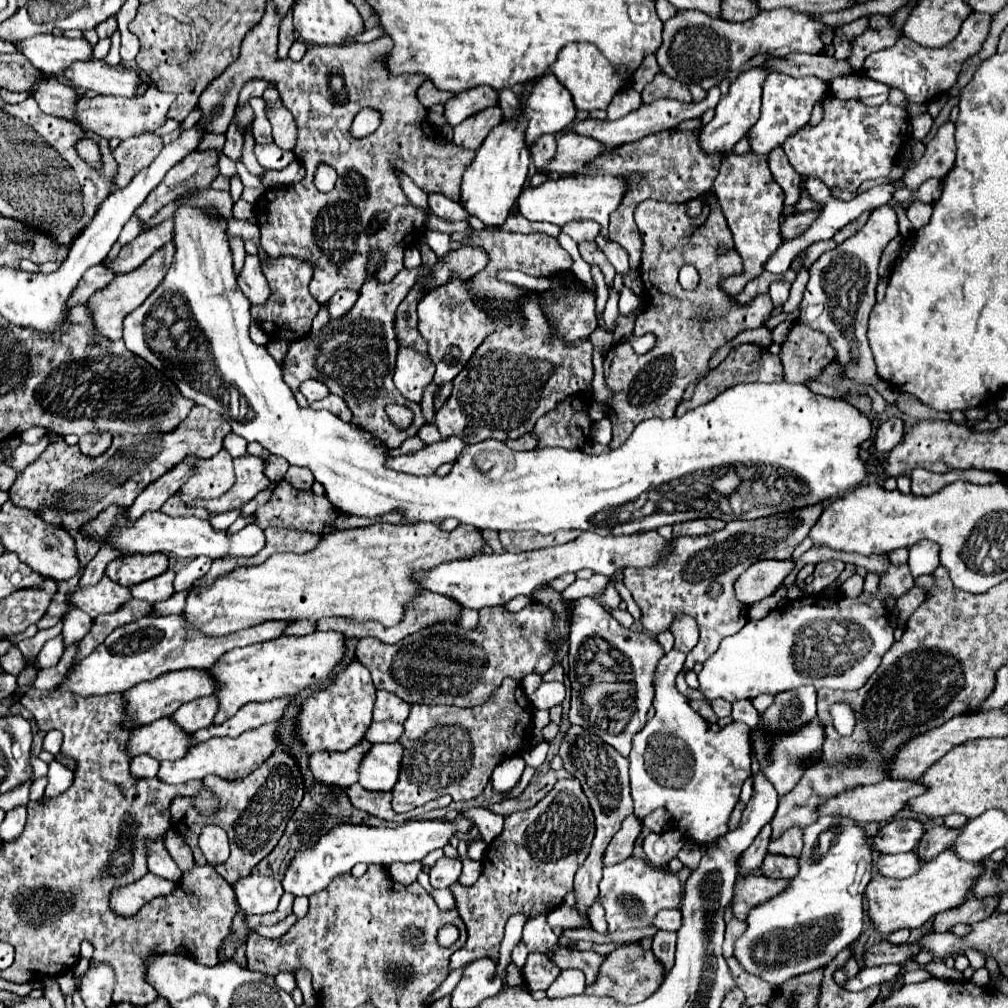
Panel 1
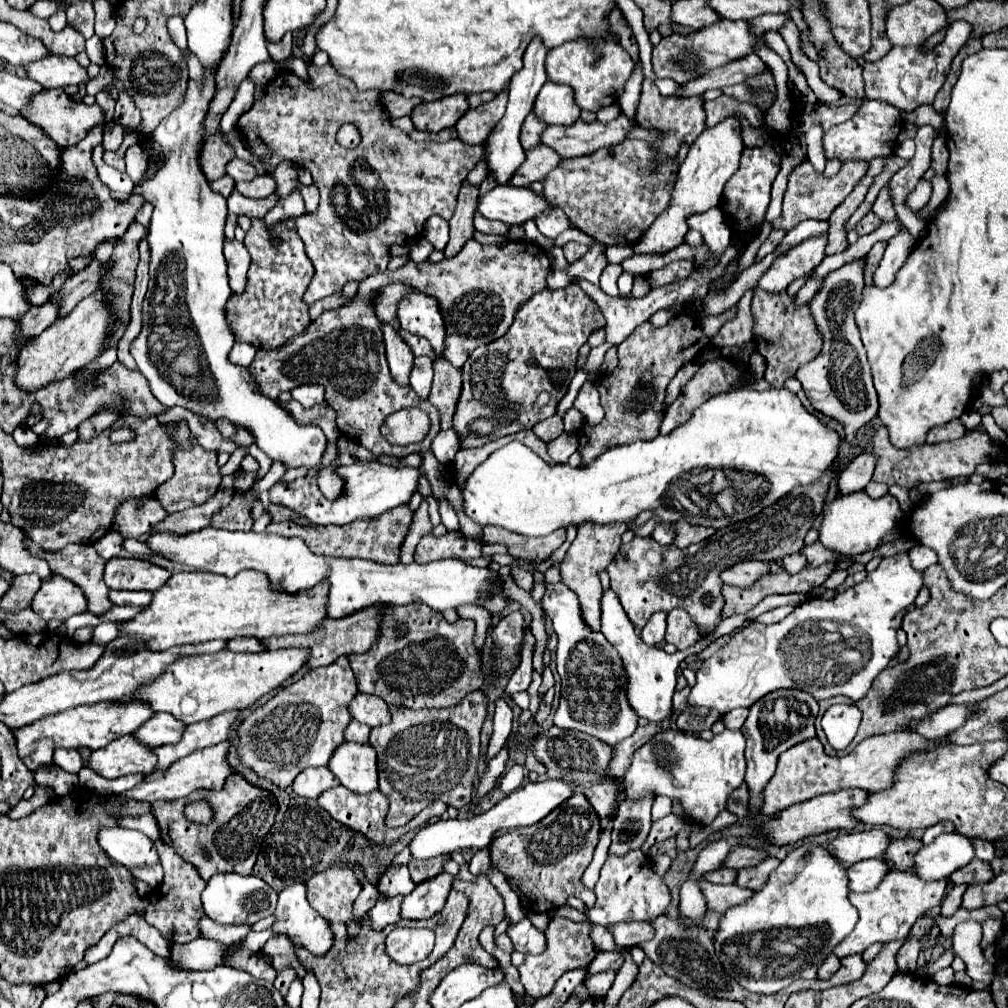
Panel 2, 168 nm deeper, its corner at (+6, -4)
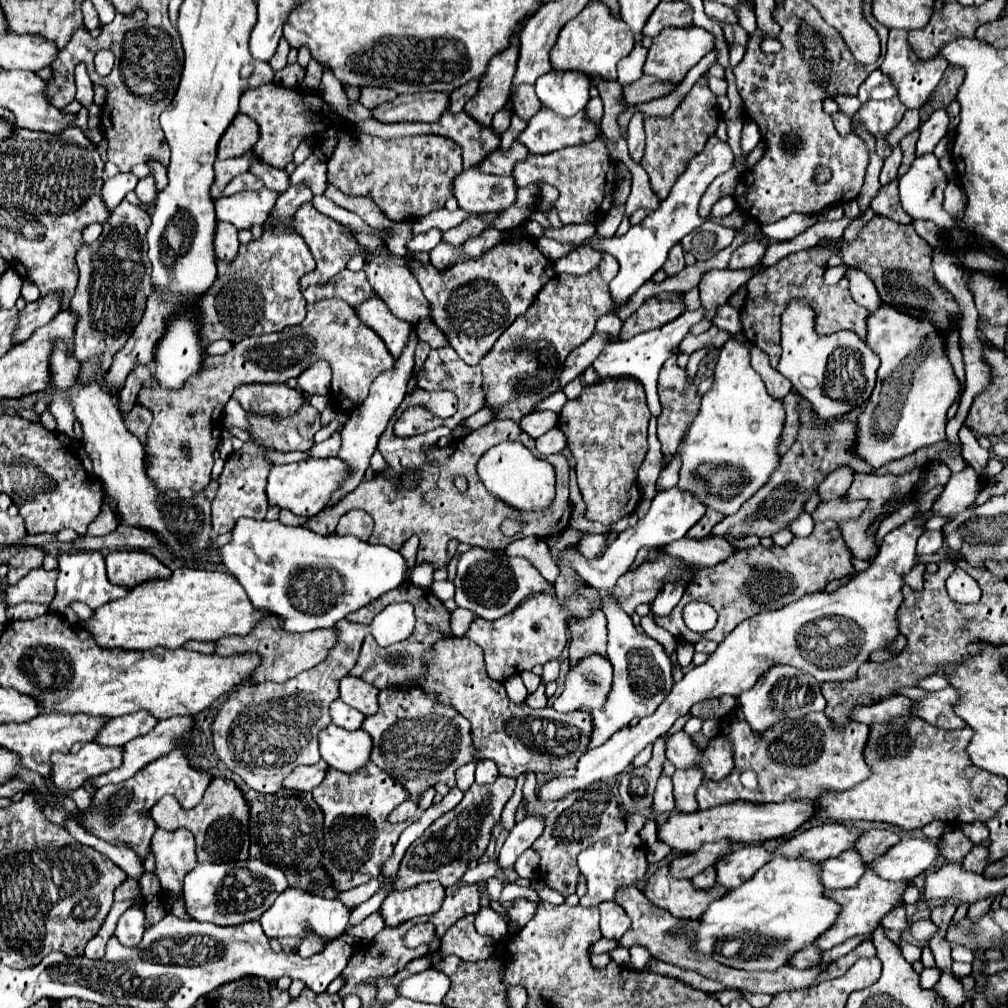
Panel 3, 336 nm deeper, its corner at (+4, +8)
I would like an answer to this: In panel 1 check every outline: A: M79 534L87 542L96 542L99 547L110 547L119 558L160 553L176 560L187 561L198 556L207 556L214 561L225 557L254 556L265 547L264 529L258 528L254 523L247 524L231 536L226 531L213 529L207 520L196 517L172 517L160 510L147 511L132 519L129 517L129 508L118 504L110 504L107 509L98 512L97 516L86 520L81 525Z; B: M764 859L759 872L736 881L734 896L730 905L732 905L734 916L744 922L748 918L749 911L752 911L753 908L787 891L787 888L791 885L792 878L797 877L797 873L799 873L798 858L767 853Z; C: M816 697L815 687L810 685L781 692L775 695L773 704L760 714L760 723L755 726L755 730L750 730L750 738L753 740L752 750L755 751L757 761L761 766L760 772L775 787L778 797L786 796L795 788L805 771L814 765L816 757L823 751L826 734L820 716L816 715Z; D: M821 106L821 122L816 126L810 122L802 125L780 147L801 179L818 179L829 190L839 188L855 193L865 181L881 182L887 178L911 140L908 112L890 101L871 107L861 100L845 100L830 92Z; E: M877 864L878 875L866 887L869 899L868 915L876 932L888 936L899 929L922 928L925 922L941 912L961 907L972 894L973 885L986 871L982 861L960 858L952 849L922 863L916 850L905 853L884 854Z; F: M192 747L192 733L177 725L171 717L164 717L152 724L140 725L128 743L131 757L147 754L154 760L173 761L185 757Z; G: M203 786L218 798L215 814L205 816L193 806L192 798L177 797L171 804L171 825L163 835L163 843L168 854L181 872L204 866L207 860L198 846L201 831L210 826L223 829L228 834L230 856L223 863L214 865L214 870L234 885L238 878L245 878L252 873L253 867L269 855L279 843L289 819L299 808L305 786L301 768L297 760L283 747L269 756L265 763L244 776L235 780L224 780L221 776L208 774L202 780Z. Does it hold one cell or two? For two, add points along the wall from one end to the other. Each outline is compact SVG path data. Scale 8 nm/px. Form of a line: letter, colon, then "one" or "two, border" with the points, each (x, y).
A: one
B: two, border (759, 872), (773, 878), (791, 879)
C: two, border (816, 715), (799, 726), (778, 732), (771, 732), (759, 723)
D: one
E: two, border (922, 863), (915, 874), (907, 877), (894, 878), (881, 874), (878, 875)
F: one
G: two, border (170, 827), (188, 845), (196, 865)

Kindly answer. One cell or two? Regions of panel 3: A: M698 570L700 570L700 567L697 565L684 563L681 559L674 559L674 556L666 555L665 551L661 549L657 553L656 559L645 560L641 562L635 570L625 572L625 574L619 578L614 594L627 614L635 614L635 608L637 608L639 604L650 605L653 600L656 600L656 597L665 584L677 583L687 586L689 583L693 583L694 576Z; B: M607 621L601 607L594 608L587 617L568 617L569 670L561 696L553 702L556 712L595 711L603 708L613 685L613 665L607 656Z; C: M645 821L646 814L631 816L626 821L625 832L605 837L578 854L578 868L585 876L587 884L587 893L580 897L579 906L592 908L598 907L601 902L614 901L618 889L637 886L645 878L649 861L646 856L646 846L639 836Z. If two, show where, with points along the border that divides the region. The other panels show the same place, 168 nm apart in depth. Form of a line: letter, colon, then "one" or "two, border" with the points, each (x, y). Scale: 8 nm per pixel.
A: one
B: two, border (606, 655), (597, 652), (592, 653), (571, 664)
C: one

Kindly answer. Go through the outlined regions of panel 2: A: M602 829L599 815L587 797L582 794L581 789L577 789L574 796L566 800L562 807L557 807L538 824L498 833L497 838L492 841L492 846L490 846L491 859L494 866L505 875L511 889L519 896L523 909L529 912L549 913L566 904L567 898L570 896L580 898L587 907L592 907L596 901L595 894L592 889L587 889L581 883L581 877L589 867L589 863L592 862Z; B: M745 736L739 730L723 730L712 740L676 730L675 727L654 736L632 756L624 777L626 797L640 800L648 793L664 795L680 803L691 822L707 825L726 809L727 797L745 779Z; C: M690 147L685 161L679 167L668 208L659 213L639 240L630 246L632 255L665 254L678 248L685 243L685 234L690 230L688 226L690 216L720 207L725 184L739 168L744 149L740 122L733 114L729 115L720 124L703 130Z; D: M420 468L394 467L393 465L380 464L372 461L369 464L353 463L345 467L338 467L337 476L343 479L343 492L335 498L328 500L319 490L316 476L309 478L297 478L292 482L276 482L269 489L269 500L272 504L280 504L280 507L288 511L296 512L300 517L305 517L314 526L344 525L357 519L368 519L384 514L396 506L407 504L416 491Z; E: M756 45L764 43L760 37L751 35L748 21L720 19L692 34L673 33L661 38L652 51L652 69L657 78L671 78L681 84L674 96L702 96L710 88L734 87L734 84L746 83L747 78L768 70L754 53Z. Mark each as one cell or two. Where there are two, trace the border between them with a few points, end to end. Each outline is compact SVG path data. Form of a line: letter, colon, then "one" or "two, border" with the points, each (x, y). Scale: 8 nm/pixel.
A: one
B: one
C: one
D: one
E: two, border (753, 53), (748, 52), (737, 59), (732, 59), (728, 63), (712, 67), (680, 83)

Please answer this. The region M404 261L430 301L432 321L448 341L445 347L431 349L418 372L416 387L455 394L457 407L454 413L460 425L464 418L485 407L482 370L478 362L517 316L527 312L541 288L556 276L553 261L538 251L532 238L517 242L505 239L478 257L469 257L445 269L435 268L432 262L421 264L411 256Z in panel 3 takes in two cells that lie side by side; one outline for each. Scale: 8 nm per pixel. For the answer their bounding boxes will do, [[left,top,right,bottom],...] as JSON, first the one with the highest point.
[[404,238,556,364],[416,345,485,424]]

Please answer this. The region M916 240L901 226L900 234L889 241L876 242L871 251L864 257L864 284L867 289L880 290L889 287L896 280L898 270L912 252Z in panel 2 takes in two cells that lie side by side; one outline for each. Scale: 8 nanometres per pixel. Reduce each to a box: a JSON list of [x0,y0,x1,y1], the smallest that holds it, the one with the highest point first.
[[873,226,916,290],[863,241,888,289]]

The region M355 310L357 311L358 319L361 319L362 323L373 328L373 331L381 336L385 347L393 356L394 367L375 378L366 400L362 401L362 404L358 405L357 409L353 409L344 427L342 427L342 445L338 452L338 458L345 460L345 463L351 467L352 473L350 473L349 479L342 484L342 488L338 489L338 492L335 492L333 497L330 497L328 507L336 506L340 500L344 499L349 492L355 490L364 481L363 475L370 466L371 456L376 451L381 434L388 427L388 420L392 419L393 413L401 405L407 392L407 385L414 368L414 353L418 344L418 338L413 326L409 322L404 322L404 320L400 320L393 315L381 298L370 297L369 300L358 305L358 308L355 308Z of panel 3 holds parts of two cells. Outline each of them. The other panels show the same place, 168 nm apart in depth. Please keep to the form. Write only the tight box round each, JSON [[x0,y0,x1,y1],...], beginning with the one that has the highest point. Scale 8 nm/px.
[[355,297,413,361],[328,330,418,507]]

